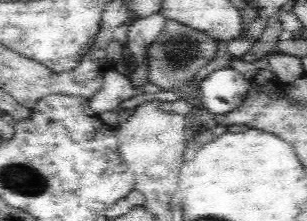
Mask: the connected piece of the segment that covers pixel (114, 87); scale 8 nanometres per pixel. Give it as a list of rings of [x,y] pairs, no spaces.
[[[108,71],[106,77],[104,77],[104,85],[98,89],[96,95],[90,97],[92,99],[90,107],[94,109],[94,113],[102,115],[106,111],[116,111],[122,101],[138,97],[138,95],[144,95],[144,93],[148,93],[148,95],[152,93],[154,95],[152,101],[160,101],[160,103],[176,103],[178,101],[178,97],[174,97],[172,93],[156,89],[154,85],[150,85],[150,89],[146,89],[146,91],[134,91],[128,75]]]

